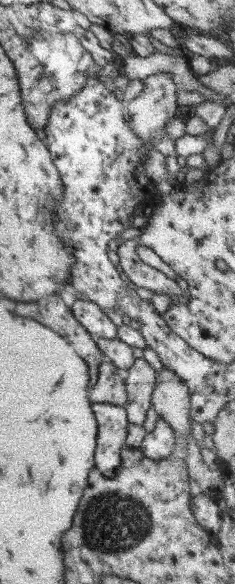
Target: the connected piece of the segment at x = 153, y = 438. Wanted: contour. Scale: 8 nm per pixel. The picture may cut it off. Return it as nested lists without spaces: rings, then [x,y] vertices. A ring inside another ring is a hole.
[[[159,417],[154,430],[146,432],[141,443],[141,450],[146,457],[160,461],[166,459],[174,451],[175,443],[174,429]]]

